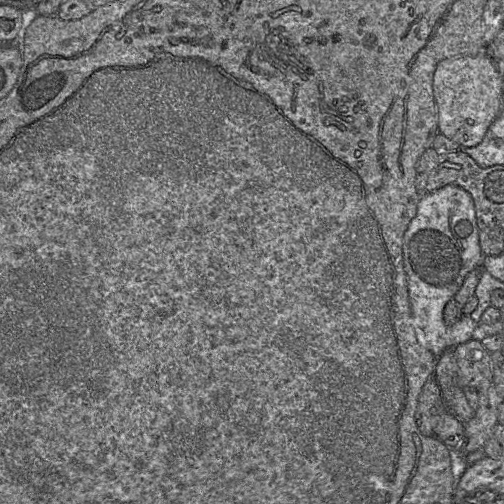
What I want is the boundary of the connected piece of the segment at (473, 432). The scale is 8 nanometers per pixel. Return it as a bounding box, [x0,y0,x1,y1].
[451,383,502,460]

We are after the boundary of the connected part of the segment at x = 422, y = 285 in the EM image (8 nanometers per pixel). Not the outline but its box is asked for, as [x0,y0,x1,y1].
[404,185,484,358]

